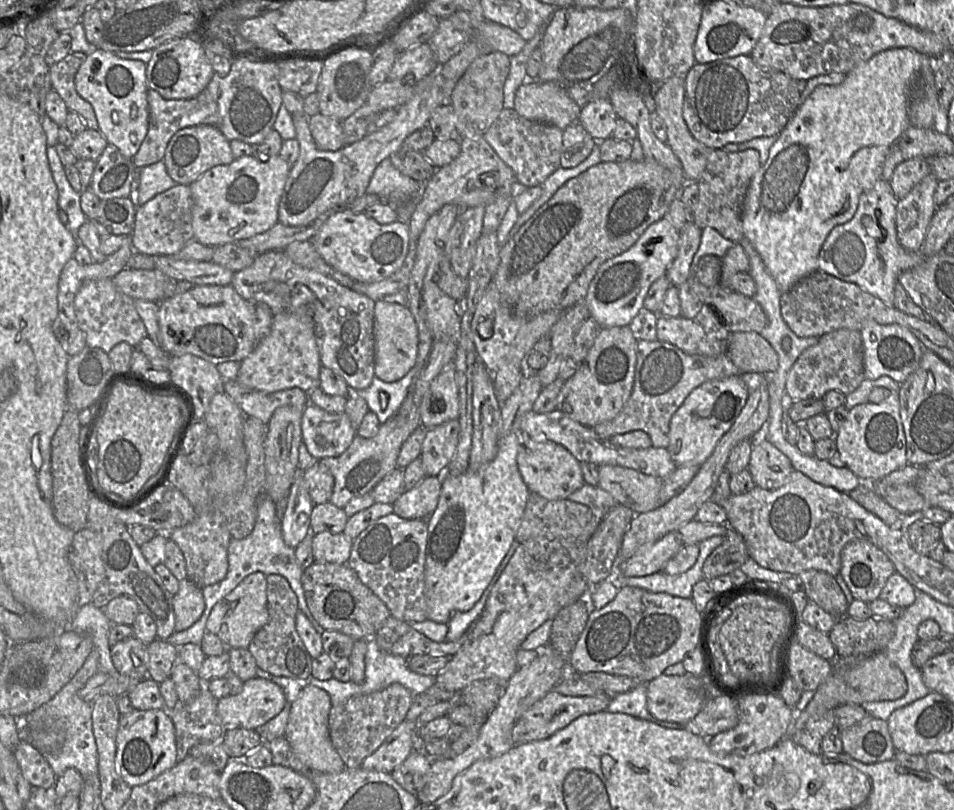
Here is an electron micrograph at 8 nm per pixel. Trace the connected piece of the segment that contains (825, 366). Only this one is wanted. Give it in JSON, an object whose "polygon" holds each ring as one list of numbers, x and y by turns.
{"polygon":[[838,329,819,338,816,345,804,350,789,370,786,395,790,401,822,399,829,391,847,395,855,391,865,379,864,348,860,331]]}

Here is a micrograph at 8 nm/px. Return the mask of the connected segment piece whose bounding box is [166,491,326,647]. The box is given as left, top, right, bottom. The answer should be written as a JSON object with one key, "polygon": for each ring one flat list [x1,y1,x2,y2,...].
{"polygon":[[263,491,257,499,257,517,252,532,243,539,232,539,228,546,228,572,226,577,215,584,210,584,202,588,205,600,205,609,202,616,188,629,175,631,166,640,176,647,186,643,200,644,206,632,206,622,213,606,225,595,230,593,245,577,257,571,265,575,278,574,286,578,298,598,299,610,309,619,315,630,321,634,326,629,314,619,307,606,301,584,303,570,298,565,294,554,295,548,287,546,283,541,281,525,276,516,276,505]]}

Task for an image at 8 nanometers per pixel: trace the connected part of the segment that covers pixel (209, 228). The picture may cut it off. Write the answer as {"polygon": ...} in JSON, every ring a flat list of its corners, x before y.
{"polygon":[[249,155,204,172,190,186,194,239,216,247,263,233,278,223,280,199,291,165,279,155,262,162]]}

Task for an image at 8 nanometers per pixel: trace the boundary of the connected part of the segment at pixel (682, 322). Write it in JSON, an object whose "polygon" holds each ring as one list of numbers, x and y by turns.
{"polygon":[[703,305,692,319,659,316,657,320,657,340,670,343,689,355,715,357,727,353,730,335,720,316,708,305]]}

